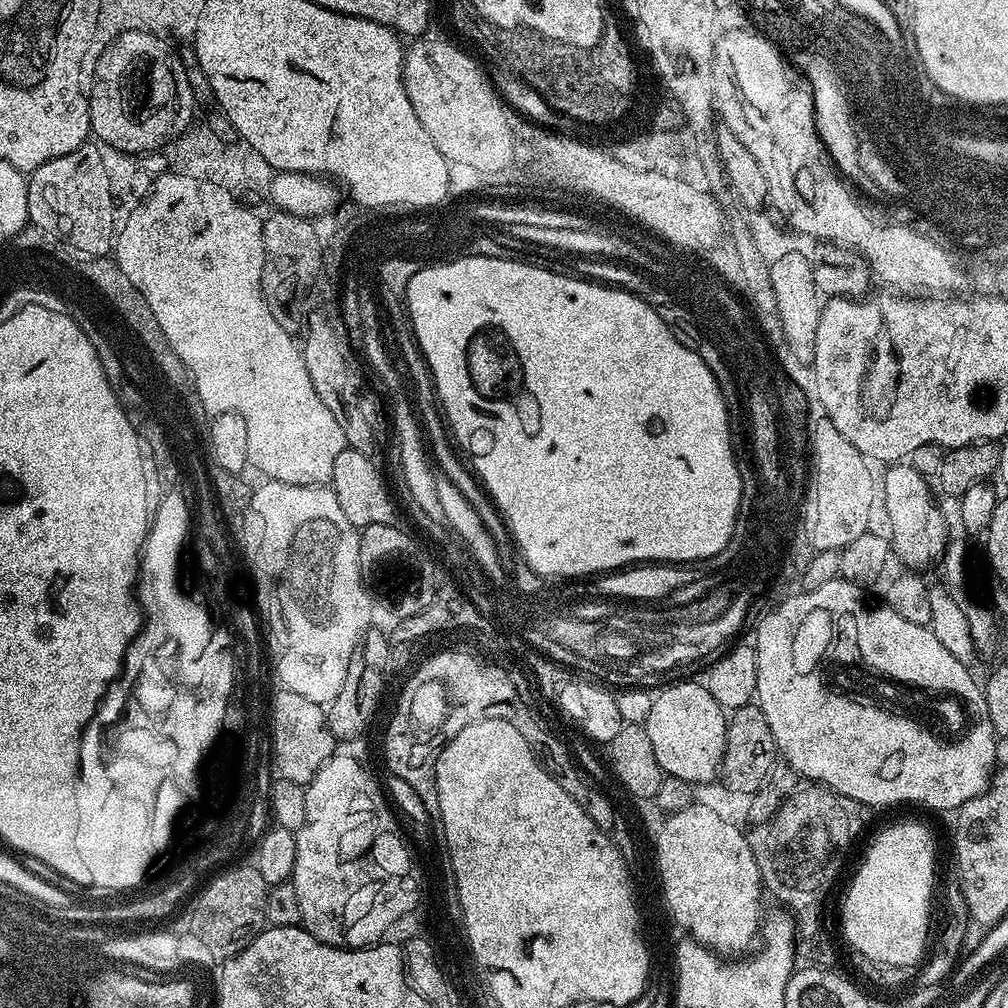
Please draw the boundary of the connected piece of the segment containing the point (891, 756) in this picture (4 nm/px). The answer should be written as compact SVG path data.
M837 578L834 582L826 582L826 586L800 590L797 596L788 596L773 612L768 612L760 620L756 628L754 647L758 654L758 686L755 703L766 714L766 722L770 726L770 734L774 734L776 751L783 763L811 780L818 780L827 788L833 788L838 794L849 796L859 804L872 808L884 808L887 804L921 804L924 808L933 808L936 812L958 810L970 798L982 794L992 783L993 775L998 767L996 761L996 741L998 735L991 724L987 710L986 698L981 681L972 677L972 668L964 664L932 633L931 627L906 622L902 614L893 608L881 606L871 608L864 601L865 589L858 584Z

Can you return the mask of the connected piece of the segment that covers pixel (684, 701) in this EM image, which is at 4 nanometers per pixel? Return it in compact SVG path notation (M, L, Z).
M669 683L651 697L646 708L644 729L650 734L654 758L667 775L682 778L693 786L708 784L717 779L720 764L724 761L724 747L728 733L725 709L710 698L707 687L700 684Z

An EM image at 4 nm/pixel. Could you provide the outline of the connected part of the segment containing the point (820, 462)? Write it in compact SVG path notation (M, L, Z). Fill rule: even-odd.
M822 416L816 419L816 423L807 423L807 439L810 441L810 487L807 489L809 507L807 508L805 529L811 533L811 541L814 542L817 552L834 550L839 552L841 548L850 546L854 538L869 531L868 519L872 516L872 503L877 503L878 488L872 485L872 472L869 461L838 430L832 427L828 420Z

